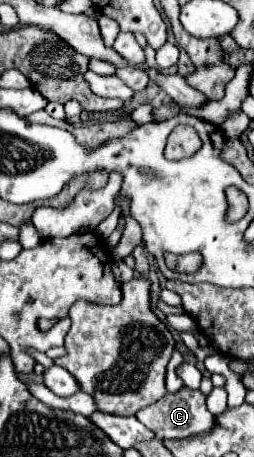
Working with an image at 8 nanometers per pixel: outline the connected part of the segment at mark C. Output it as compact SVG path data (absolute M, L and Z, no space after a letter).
M183 387L177 393L167 393L155 405L149 405L149 409L145 409L141 413L141 423L147 429L151 429L153 433L157 433L157 437L161 437L161 439L187 439L191 435L199 435L199 433L209 431L215 425L215 417L207 411L205 395L201 391L193 391L193 389Z

